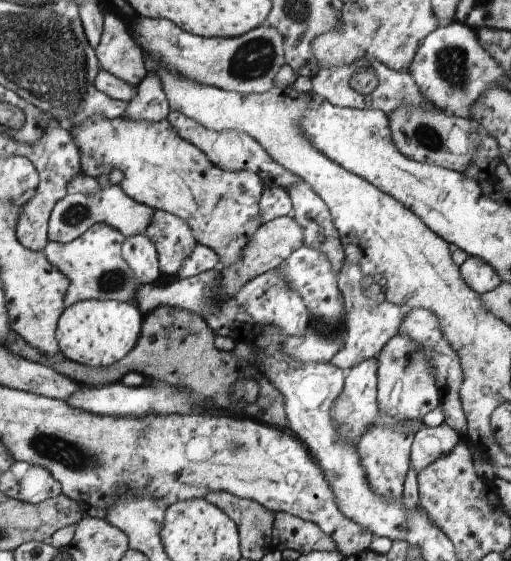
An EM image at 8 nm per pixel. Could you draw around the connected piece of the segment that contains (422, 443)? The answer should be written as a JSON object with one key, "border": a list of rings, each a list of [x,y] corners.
{"border":[[[445,422],[437,427],[422,426],[415,434],[411,446],[409,456],[411,467],[418,474],[442,455],[447,455],[460,439],[460,434]]]}

